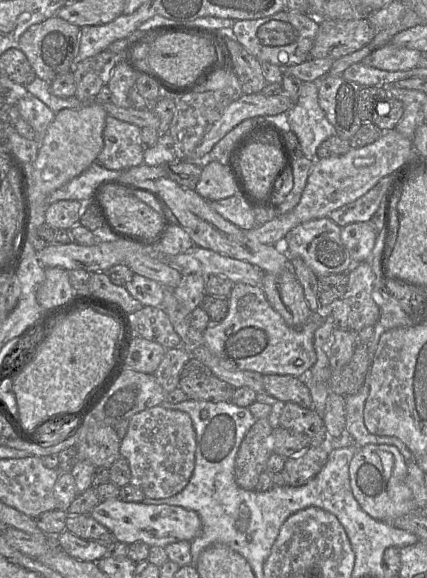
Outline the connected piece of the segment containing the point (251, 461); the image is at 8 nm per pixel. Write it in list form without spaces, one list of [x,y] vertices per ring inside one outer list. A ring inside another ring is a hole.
[[[277,401],[272,405],[272,413],[269,418],[258,419],[243,438],[235,459],[235,480],[245,490],[254,490],[260,474],[265,471],[267,461],[272,451],[272,432],[279,425],[279,416],[286,402]]]

